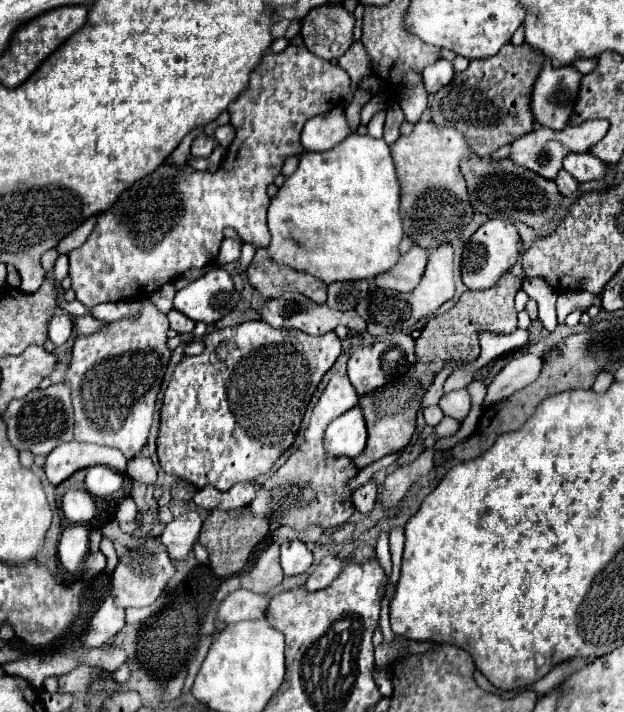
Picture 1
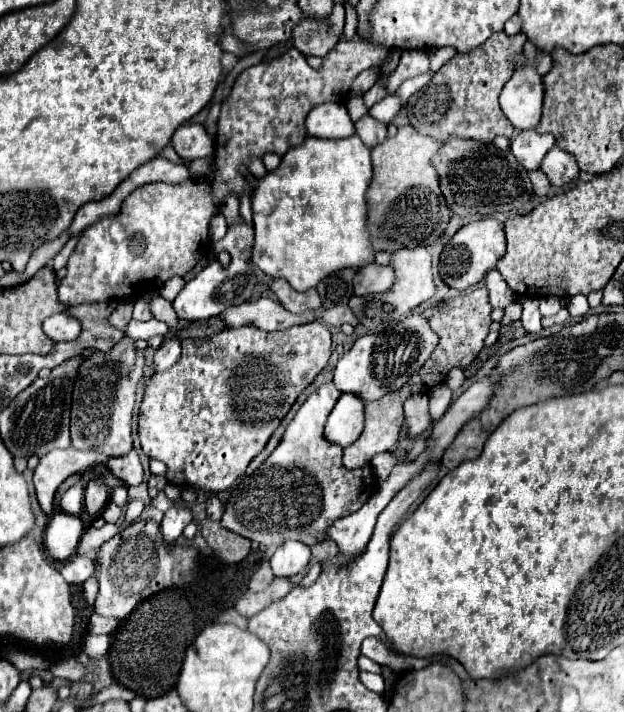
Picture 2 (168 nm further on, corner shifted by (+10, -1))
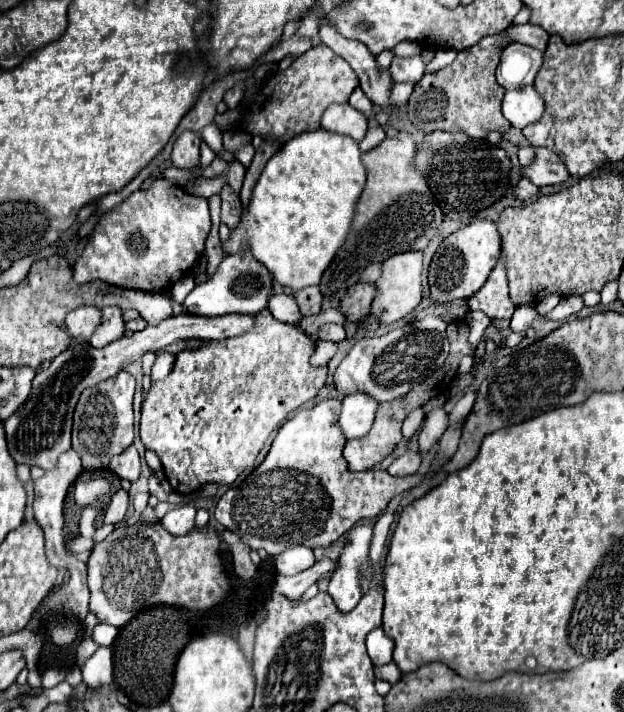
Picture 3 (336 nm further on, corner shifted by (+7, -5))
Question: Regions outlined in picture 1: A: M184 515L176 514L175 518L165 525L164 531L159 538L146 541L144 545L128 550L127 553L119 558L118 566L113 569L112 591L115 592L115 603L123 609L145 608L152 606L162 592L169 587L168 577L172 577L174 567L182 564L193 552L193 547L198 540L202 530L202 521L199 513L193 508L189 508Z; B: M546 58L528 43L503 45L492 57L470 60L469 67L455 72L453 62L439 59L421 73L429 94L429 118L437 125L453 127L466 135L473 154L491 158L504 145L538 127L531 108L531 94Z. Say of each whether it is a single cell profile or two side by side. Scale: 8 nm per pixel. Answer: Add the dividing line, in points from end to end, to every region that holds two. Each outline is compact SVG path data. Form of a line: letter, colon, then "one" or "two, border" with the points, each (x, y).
A: two, border (159, 538), (168, 557), (177, 563)
B: two, border (455, 72), (448, 84), (442, 86), (430, 97)

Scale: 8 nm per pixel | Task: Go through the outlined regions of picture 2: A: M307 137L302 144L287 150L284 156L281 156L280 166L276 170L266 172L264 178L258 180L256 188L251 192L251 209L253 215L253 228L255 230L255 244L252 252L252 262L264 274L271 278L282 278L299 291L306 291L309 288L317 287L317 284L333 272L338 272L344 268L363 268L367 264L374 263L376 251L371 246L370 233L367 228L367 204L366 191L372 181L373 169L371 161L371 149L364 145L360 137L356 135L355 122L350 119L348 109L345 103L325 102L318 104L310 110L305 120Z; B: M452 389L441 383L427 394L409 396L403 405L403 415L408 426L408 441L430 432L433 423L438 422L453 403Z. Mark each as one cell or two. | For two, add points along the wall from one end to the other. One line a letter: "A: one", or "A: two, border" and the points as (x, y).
A: two, border (355, 133), (339, 138), (307, 136)
B: two, border (427, 394), (428, 413), (433, 422)

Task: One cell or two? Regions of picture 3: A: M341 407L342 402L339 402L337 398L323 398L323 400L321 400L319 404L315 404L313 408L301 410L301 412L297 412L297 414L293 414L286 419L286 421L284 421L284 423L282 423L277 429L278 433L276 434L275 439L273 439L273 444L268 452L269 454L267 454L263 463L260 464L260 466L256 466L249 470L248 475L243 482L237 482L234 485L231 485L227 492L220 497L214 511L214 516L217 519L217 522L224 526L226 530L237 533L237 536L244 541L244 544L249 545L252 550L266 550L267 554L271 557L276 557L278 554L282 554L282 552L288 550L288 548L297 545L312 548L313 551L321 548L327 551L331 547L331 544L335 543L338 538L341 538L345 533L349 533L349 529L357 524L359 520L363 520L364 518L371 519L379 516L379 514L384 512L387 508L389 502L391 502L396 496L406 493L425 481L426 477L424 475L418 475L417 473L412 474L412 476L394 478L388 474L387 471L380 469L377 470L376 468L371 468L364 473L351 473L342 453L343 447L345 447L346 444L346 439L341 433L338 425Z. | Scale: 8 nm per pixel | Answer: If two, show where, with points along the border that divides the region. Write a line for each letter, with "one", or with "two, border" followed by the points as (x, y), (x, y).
A: one

